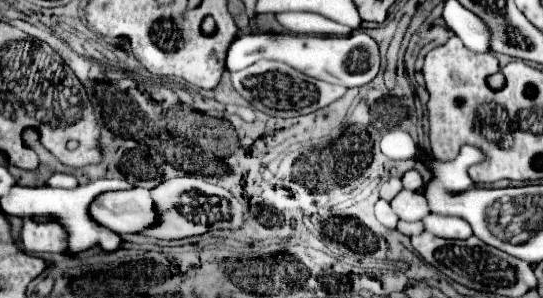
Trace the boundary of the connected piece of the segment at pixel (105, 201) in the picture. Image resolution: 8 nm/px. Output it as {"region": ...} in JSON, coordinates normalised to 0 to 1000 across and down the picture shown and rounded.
{"region":[[[262,628],[180,654],[166,681],[166,728],[210,782],[254,782],[287,742],[284,674]]]}

